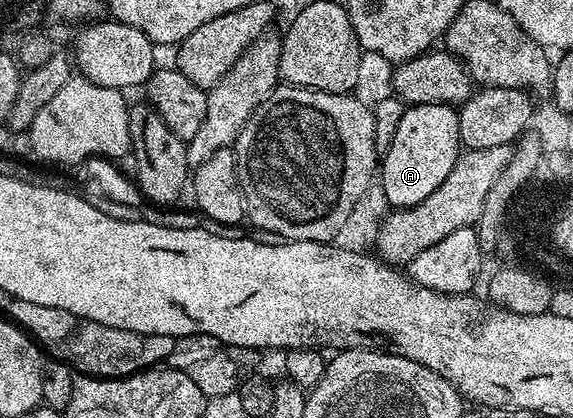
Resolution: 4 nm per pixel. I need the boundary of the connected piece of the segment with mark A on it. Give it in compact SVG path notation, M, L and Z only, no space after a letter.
M411 105L396 126L396 135L380 161L380 184L394 209L416 207L448 179L463 148L458 109L452 105Z

